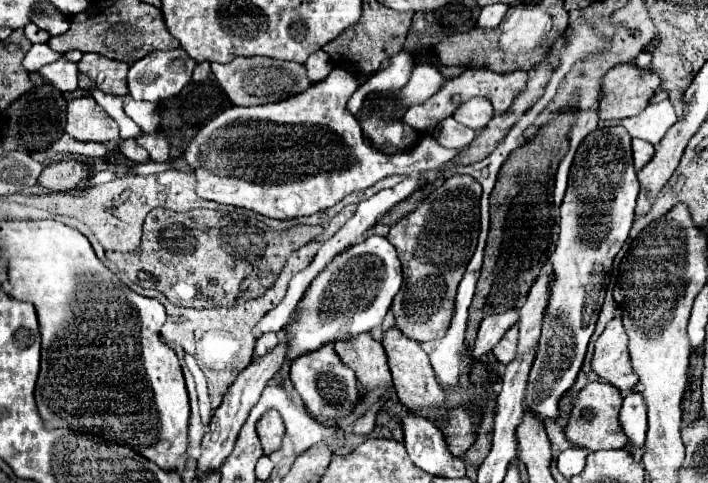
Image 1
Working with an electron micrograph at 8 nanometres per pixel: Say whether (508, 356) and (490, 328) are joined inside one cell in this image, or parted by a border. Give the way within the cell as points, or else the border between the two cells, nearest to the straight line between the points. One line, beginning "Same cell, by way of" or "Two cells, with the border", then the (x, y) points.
Two cells, with the border (492, 351), (494, 346), (504, 337), (504, 334), (512, 326), (517, 325)

